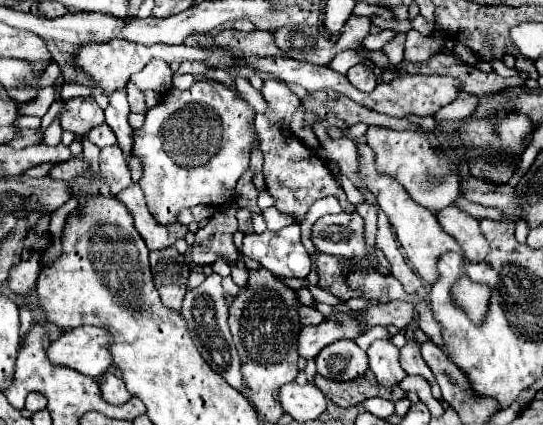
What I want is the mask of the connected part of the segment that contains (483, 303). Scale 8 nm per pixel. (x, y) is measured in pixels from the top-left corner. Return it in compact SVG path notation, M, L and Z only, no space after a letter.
M461 272L459 280L451 286L451 298L457 308L461 308L473 324L481 324L489 310L491 288L487 284L471 282L465 272Z

